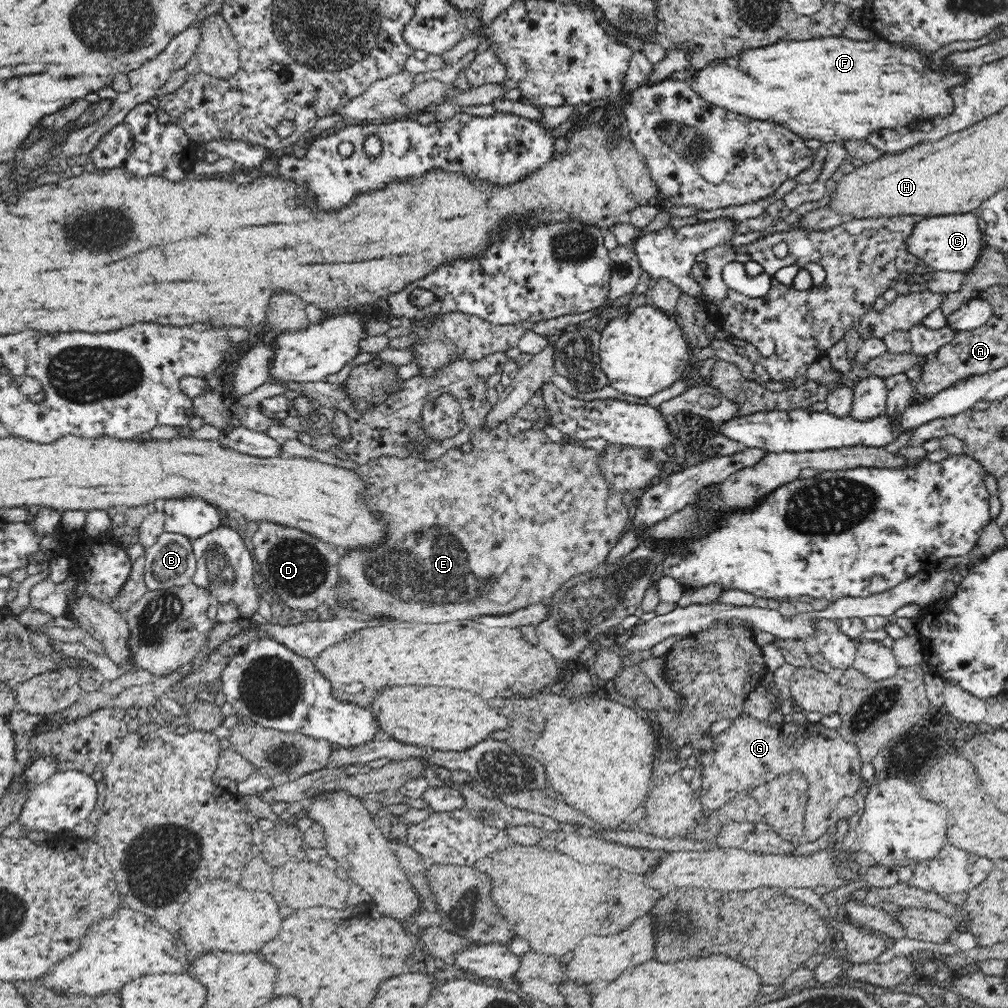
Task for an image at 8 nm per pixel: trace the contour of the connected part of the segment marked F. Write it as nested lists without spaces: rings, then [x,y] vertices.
[[[818,37],[810,40],[785,40],[762,48],[746,49],[739,57],[712,61],[699,69],[691,80],[694,92],[704,100],[736,114],[744,114],[754,120],[768,120],[784,125],[802,139],[814,139],[826,143],[846,140],[864,140],[881,129],[911,130],[916,124],[939,121],[955,111],[950,91],[971,79],[975,68],[968,72],[954,68],[945,62],[930,68],[930,54],[901,42],[853,40],[847,37]]]

